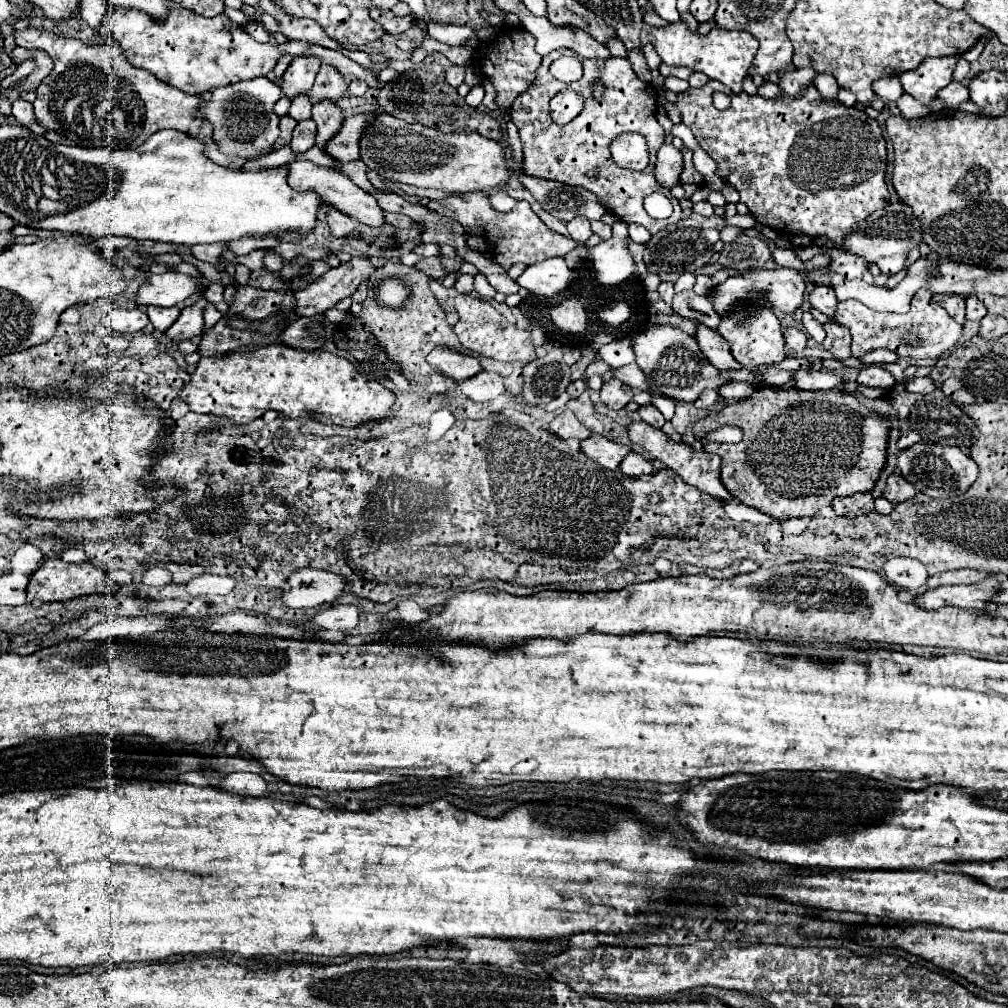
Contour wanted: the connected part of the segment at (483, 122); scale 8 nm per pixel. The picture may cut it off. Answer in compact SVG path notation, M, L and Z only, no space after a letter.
M413 64L407 72L395 76L379 90L377 102L383 112L395 118L419 122L429 128L435 128L437 124L441 132L477 132L489 140L501 140L503 136L499 122L495 118L479 114L457 94L455 88L451 88L445 82L445 68L441 64Z

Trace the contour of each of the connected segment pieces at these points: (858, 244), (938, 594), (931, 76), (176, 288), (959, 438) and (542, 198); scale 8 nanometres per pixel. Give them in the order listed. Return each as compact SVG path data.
M893 202L893 204L887 204L883 210L867 216L867 220L859 222L855 226L853 232L849 232L841 244L829 240L827 236L817 236L813 240L819 248L839 248L843 252L849 252L849 254L855 254L855 256L861 256L863 260L867 260L869 264L877 264L881 268L881 274L897 274L901 272L905 260L907 260L907 252L913 248L913 246L919 246L921 242L921 224L919 220L915 220L913 212L905 206L905 204L899 204L899 202Z
M987 576L981 582L969 584L969 586L939 586L935 590L927 590L915 602L923 608L957 606L957 608L981 612L999 590L1001 590L999 580L995 576Z
M957 56L927 58L915 70L907 70L899 76L899 82L907 94L929 106L939 88L945 88L953 80Z
M165 272L159 276L147 276L147 280L139 286L135 294L137 306L175 306L183 302L187 296L195 294L197 290L205 288L207 282L203 278L193 280L191 276L179 274L179 272Z
M941 390L931 394L913 394L913 392L901 392L897 398L893 398L893 406L899 412L899 424L901 424L901 438L899 448L905 450L911 444L939 444L939 446L959 446L963 450L971 448L975 440L979 438L979 428L971 416L967 416L953 400L949 400Z
M519 176L519 182L533 194L533 198L543 206L543 210L547 210L565 224L575 216L583 216L593 222L605 214L599 198L585 188L567 186L551 180L547 182L531 176Z

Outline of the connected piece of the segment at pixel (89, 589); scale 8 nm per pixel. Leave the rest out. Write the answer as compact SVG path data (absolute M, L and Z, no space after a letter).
M61 558L45 560L39 570L31 574L29 586L27 586L27 604L45 604L45 602L65 602L73 600L77 596L89 596L89 594L115 594L119 586L109 580L103 568L93 566L91 562L81 564L67 564Z

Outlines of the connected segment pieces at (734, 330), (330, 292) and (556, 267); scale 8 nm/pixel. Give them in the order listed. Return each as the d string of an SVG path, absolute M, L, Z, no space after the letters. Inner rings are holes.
M751 304L735 308L735 312L721 320L719 334L729 342L735 360L743 368L757 368L761 364L781 362L785 358L785 340L779 328L779 318L769 308L757 308Z
M355 256L339 268L331 268L315 282L293 292L297 316L303 318L323 314L325 310L333 308L341 298L351 296L361 284L361 280L367 280L373 272L375 268L363 256Z
M551 258L539 264L529 266L523 276L519 276L515 282L529 290L531 294L551 298L571 286L571 282L577 278L577 272L571 270L563 258Z

